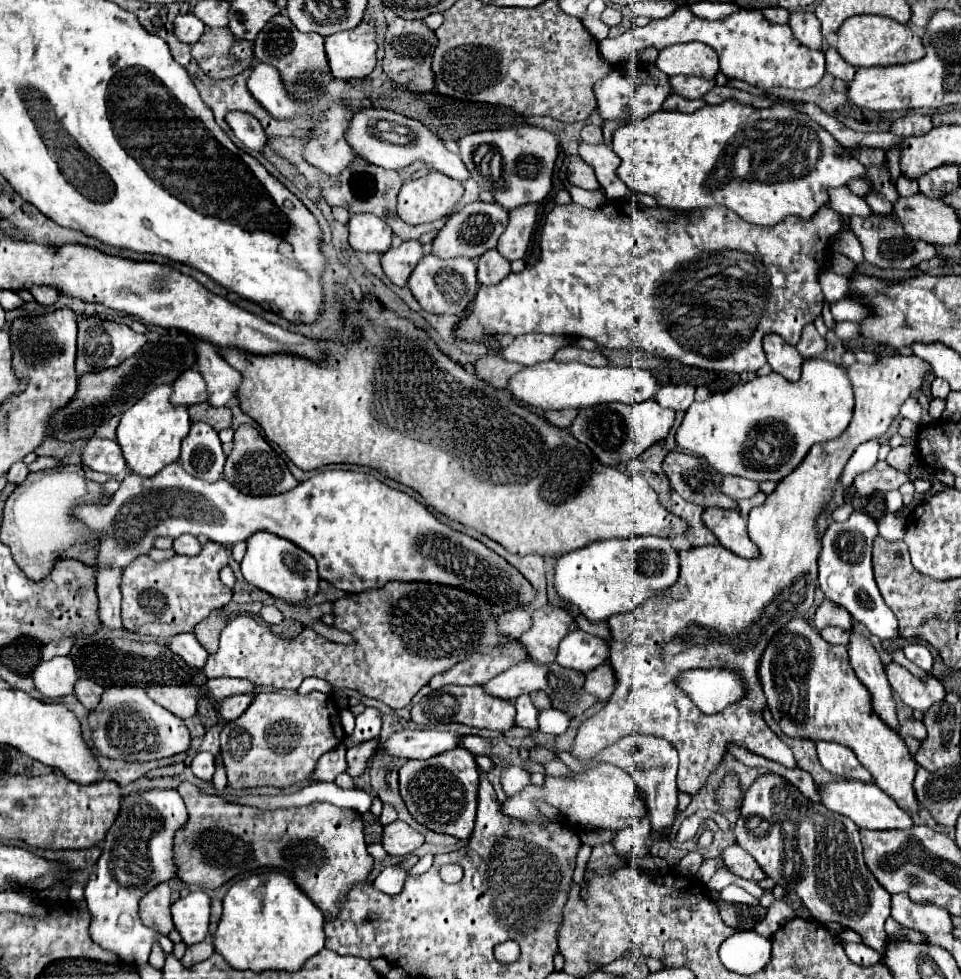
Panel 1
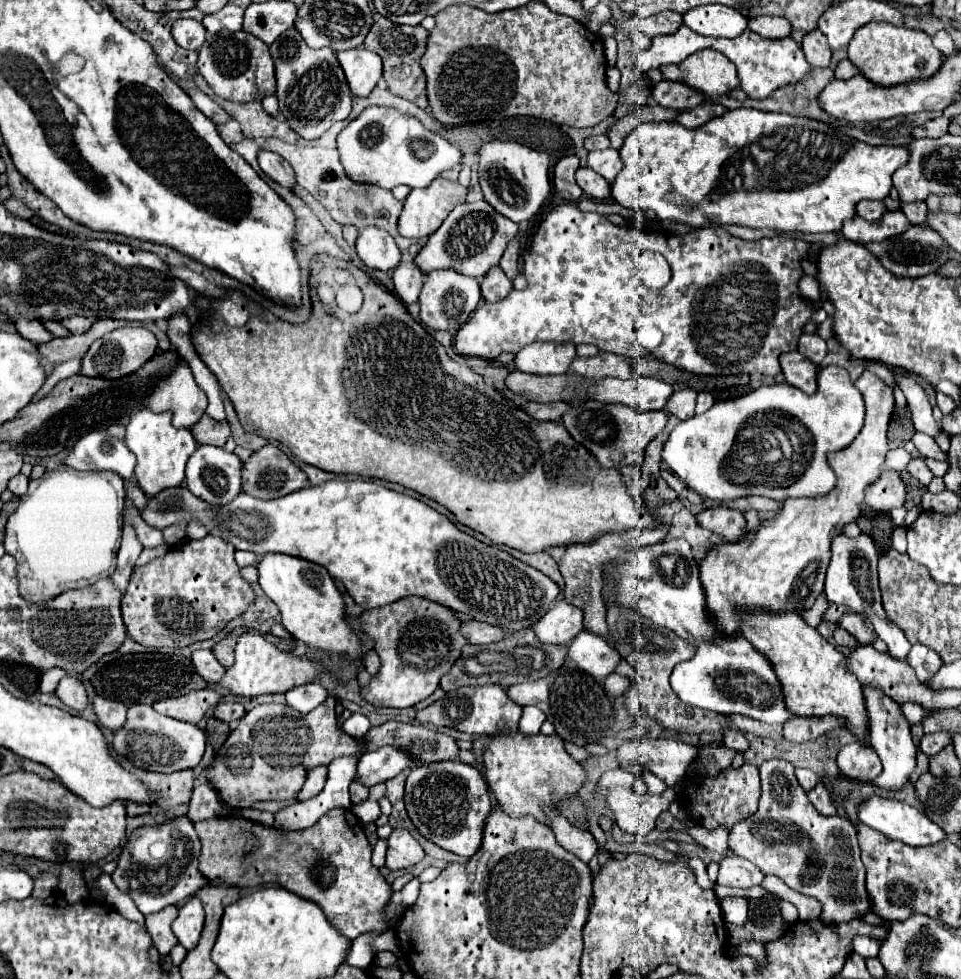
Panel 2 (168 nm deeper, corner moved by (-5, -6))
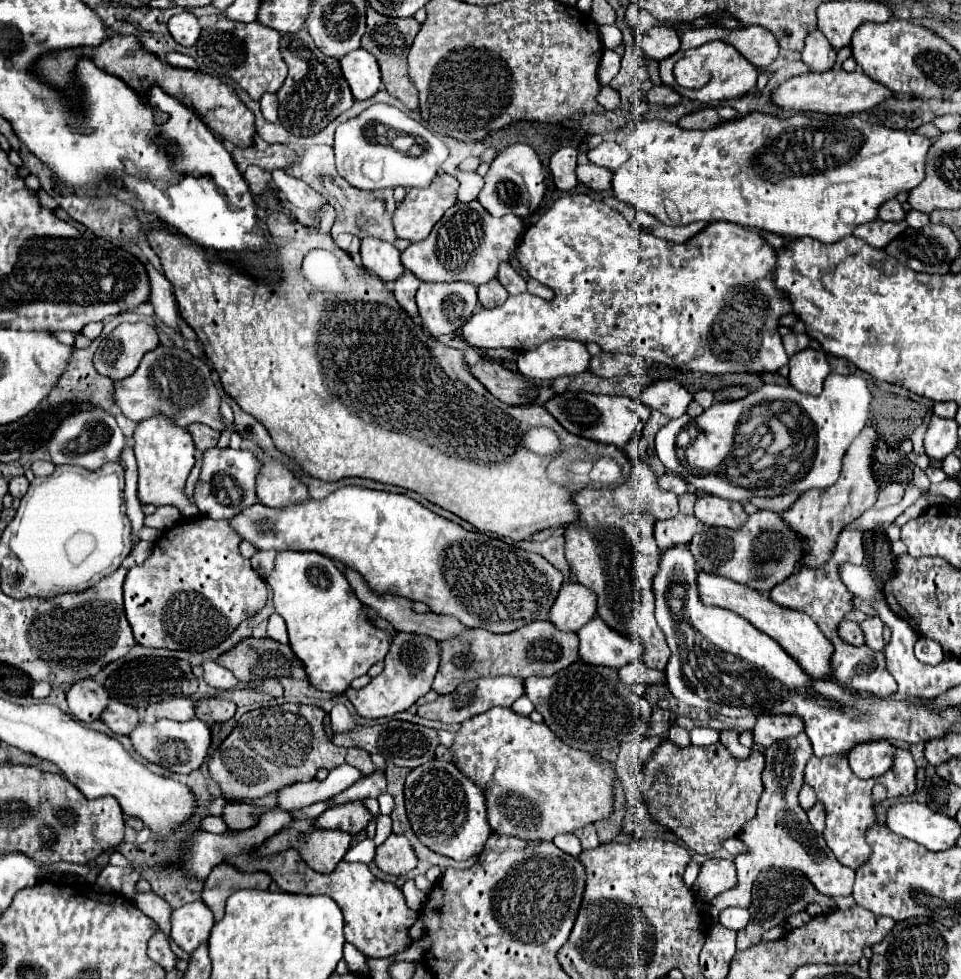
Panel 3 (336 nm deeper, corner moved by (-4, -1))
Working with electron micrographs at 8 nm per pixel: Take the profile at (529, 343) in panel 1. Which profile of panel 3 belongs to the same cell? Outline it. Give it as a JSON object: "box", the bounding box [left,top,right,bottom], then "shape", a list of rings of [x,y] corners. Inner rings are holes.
{"box":[518,339,590,379],"shape":[[[570,339],[546,341],[532,351],[518,355],[518,371],[530,379],[556,379],[588,371],[590,353],[586,345]]]}

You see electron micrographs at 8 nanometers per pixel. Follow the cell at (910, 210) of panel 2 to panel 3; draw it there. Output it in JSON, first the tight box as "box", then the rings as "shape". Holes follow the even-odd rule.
{"box":[906,209,930,229],"shape":[[[912,209],[912,211],[906,215],[906,221],[908,221],[910,227],[914,227],[914,229],[922,229],[924,225],[930,223],[930,217],[928,217],[926,213],[918,213],[918,211]]]}

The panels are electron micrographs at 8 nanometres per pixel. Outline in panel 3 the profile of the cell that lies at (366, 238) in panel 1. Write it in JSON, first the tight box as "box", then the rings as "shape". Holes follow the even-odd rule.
{"box":[360,237,404,281],"shape":[[[366,237],[362,239],[360,255],[362,267],[382,281],[394,281],[404,273],[404,267],[400,263],[400,251],[392,243]]]}

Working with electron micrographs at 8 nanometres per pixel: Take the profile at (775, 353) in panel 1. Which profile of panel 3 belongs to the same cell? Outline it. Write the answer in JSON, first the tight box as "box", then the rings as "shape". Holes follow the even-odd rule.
{"box":[790,349,830,395],"shape":[[[806,349],[790,357],[790,383],[802,393],[820,395],[822,383],[830,375],[830,365],[822,349]]]}

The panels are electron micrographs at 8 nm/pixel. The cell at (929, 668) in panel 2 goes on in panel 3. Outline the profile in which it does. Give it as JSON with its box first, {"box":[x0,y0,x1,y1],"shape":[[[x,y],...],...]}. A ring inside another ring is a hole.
{"box":[914,639,944,665],"shape":[[[918,639],[914,645],[914,653],[916,653],[918,661],[930,663],[930,665],[938,665],[944,659],[942,647],[932,639]]]}

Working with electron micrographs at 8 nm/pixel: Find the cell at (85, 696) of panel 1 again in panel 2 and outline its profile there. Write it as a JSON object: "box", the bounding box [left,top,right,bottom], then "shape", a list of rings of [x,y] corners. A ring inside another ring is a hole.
{"box":[93,696,127,730],"shape":[[[95,696],[93,710],[97,714],[97,720],[109,730],[117,730],[119,726],[123,726],[127,714],[127,708],[119,700],[103,698],[103,696]]]}

